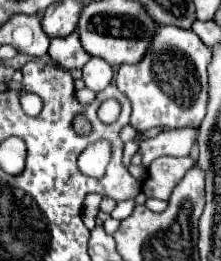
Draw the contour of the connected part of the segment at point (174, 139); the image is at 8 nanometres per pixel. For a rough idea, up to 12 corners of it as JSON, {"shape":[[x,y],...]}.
{"shape":[[175,128],[139,146],[143,166],[159,156],[189,156],[195,130]]}

